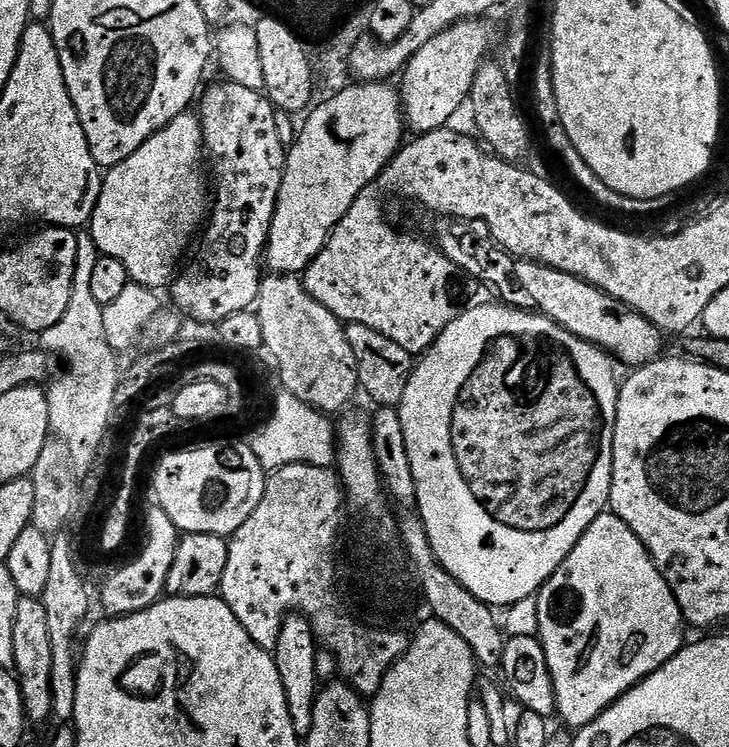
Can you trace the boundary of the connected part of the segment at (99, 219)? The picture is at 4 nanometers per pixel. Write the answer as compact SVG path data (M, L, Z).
M189 110L142 142L130 158L103 173L90 235L102 256L118 258L126 266L131 283L153 290L171 285L188 243L197 239L210 215L210 188L204 185L204 172L206 176L200 117Z

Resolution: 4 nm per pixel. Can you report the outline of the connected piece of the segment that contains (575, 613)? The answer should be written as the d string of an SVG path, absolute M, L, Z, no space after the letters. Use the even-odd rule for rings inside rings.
M611 511L600 513L570 550L566 562L554 570L535 598L538 604L538 639L546 650L546 662L554 682L556 710L572 730L585 728L598 718L614 701L622 698L639 680L644 680L685 647L686 621L678 602L646 546Z

